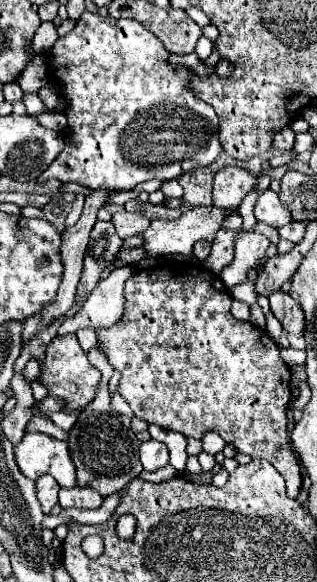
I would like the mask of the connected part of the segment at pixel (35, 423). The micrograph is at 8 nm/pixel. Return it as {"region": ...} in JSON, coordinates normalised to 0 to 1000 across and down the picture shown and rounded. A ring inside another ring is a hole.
{"region":[[[132,715],[132,718],[101,718],[82,732],[82,742],[139,742],[164,753],[183,753],[183,756],[215,756],[215,742],[189,739],[151,715]]]}

